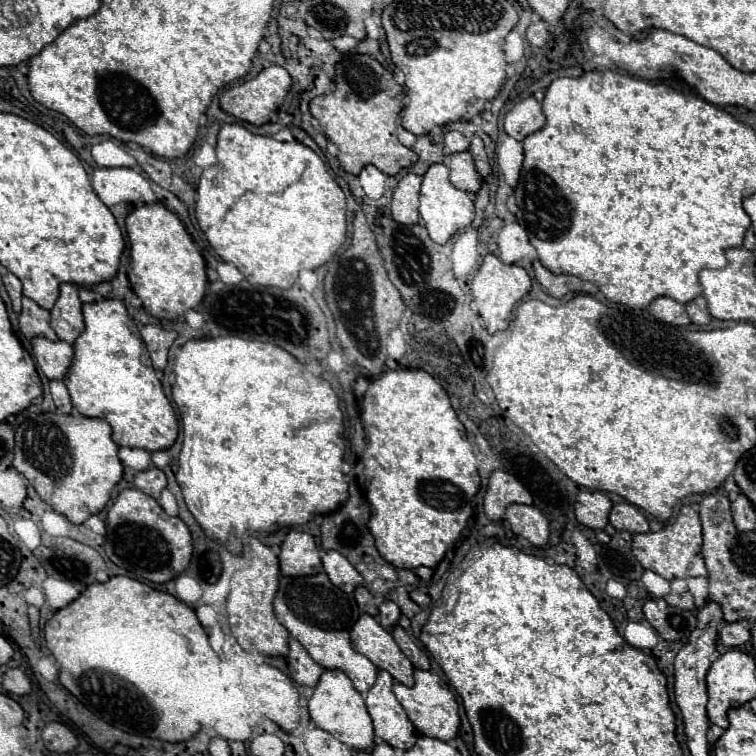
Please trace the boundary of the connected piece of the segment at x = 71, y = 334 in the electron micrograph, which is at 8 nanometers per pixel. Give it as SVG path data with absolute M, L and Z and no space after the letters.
M62 284L60 296L50 310L50 324L60 340L74 344L74 340L84 330L84 318L82 318L82 302L78 298L76 284Z

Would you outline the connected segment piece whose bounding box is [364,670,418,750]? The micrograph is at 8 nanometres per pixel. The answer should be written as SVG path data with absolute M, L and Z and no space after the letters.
M378 670L376 684L368 690L368 694L364 694L364 702L374 724L374 734L392 748L408 750L414 746L418 734L396 700L392 682L394 680L386 670Z

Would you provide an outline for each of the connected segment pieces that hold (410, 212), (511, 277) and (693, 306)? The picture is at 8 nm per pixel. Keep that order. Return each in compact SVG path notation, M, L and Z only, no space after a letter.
M406 174L394 194L392 194L392 218L400 224L416 224L418 222L418 196L420 196L422 178L416 174Z
M488 254L484 258L484 264L472 278L472 296L474 296L474 302L478 304L478 312L480 312L484 324L486 324L486 330L490 334L508 328L508 324L512 320L514 306L530 292L530 286L532 286L532 282L524 268L508 266L502 260L498 260L494 254Z
M698 296L698 298L694 298L692 302L688 302L688 304L686 304L686 312L688 312L690 320L692 320L694 324L698 324L698 326L704 326L704 324L708 324L708 322L712 320L710 314L708 314L706 298L704 298L704 296Z

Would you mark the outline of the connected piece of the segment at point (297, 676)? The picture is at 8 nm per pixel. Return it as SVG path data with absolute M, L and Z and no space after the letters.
M290 636L288 646L290 646L290 652L288 652L286 662L288 662L288 674L290 674L290 678L296 684L302 684L302 686L316 686L316 682L318 682L318 678L322 674L322 666L316 664L308 656L304 646L294 636Z

